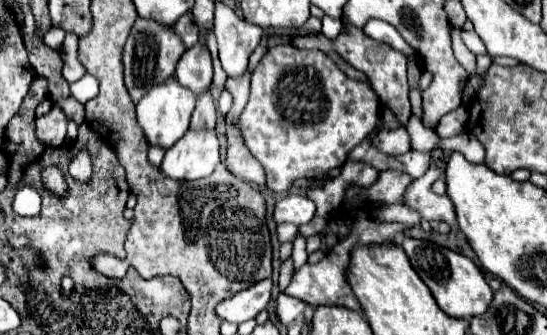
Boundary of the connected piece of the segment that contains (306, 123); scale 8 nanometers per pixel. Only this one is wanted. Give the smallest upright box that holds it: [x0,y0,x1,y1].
[237,44,381,192]

